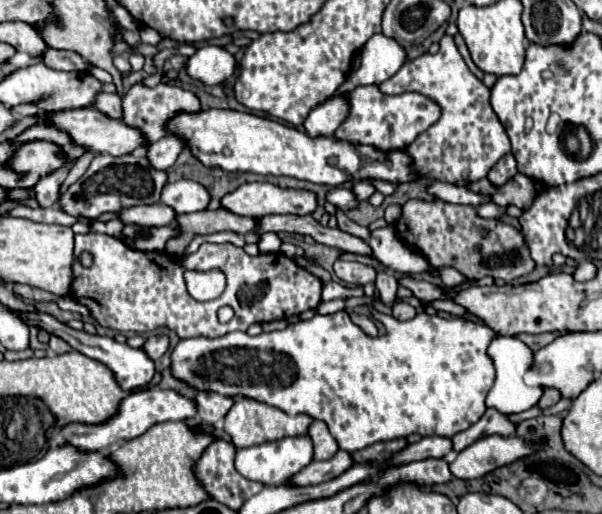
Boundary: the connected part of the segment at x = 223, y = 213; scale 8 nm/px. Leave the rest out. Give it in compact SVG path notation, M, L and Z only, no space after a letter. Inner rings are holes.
M218 208L218 210L200 210L194 214L180 214L178 224L182 228L182 234L166 242L166 252L174 256L182 254L184 248L198 234L204 236L204 234L214 234L222 230L230 230L236 234L254 232L258 228L258 218L244 218L244 216L232 214L230 210Z

